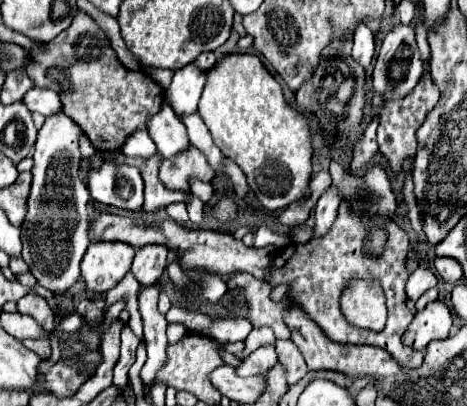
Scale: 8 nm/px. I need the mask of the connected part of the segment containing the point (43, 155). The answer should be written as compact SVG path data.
M63 109L45 119L39 129L35 153L33 153L33 185L29 195L29 211L21 227L23 233L23 259L31 267L31 273L45 289L61 293L79 279L81 257L91 243L89 239L89 189L79 179L81 149L79 139L83 129L71 121Z

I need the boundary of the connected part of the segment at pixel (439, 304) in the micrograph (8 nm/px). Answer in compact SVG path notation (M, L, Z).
M431 301L415 315L403 335L403 343L413 349L425 349L433 339L445 339L451 329L451 311L443 301Z

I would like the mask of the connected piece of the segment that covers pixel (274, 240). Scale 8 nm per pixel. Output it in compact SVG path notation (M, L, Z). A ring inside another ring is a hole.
M263 224L254 234L254 246L257 248L273 245L276 249L281 249L289 244L289 233L278 233Z

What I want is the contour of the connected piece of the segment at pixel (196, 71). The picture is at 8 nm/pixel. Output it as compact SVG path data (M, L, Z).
M187 65L173 73L169 87L165 89L165 99L171 101L171 107L179 119L197 111L197 101L205 85L205 71L195 65Z

